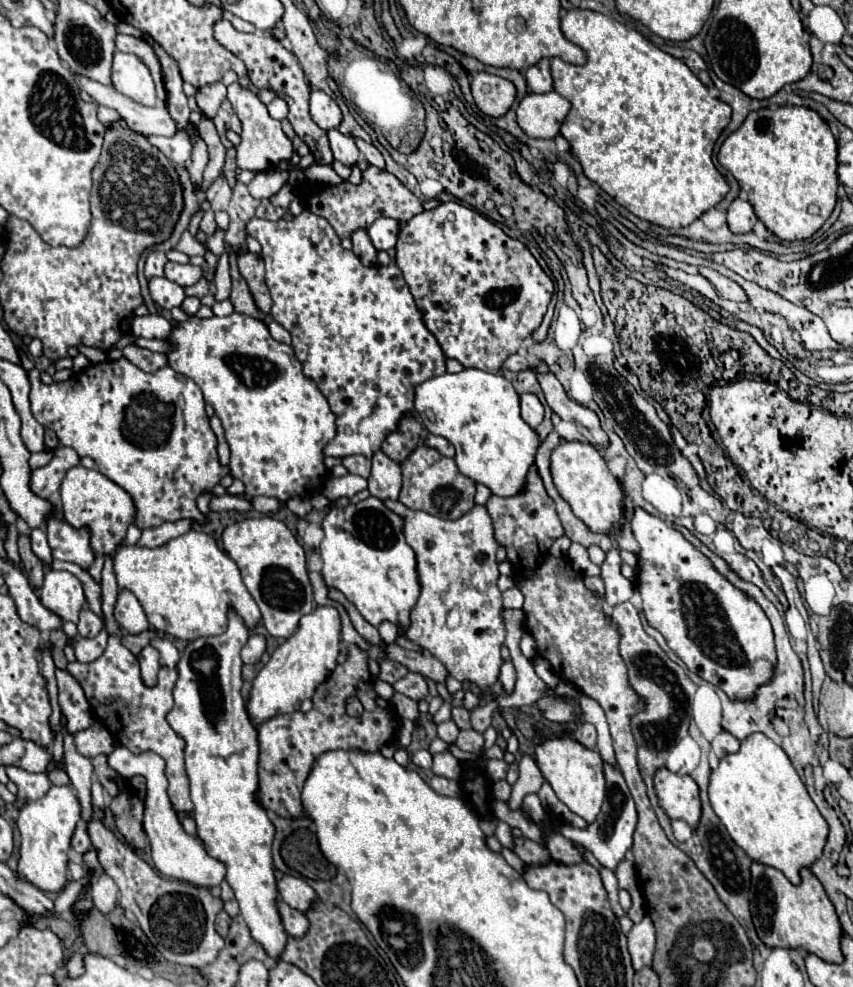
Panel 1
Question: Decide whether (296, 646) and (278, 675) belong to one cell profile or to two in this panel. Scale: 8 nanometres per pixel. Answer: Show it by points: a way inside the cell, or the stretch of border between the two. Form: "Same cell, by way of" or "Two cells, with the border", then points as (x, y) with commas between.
Same cell, by way of (287, 664)

